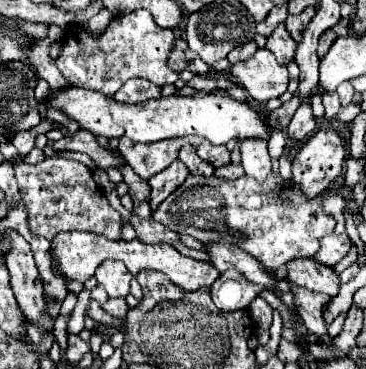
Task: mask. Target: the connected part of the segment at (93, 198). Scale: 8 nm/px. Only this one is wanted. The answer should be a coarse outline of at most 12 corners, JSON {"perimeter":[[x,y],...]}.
{"perimeter":[[51,158],[17,170],[29,230],[121,238],[91,170]]}

